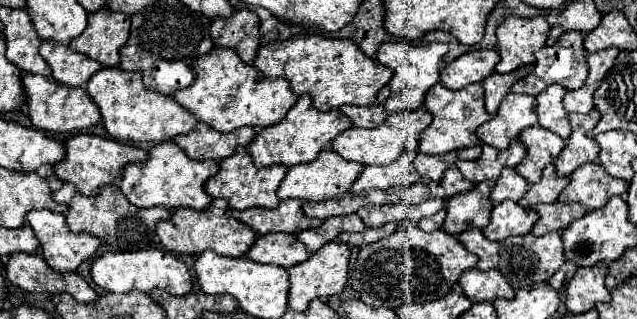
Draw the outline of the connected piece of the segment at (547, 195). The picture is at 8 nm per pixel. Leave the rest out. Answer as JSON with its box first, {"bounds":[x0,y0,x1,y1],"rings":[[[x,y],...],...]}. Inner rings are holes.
{"bounds":[519,164,569,208],"rings":[[[549,164],[543,170],[543,178],[537,184],[531,184],[529,190],[525,192],[523,200],[519,202],[523,208],[537,204],[537,202],[557,202],[559,194],[563,192],[563,188],[569,184],[569,178],[559,178],[555,174],[555,166]]]}

